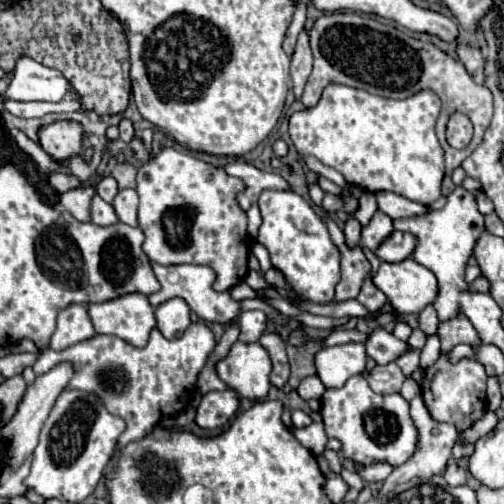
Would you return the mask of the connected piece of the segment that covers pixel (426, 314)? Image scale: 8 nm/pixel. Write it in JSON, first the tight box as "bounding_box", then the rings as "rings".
{"bounding_box":[420,304,440,334],"rings":[[[428,304],[422,312],[420,312],[420,330],[424,330],[426,334],[436,334],[440,320],[436,316],[436,310],[432,304]]]}

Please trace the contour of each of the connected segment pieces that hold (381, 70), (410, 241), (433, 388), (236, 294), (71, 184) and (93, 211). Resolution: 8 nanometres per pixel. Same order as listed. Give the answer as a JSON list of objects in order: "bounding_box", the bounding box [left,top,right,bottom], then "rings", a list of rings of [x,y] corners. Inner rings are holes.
[{"bounding_box":[302,12,492,176],"rings":[[[334,12],[318,18],[310,30],[310,46],[314,54],[314,70],[304,86],[302,104],[306,108],[316,106],[322,90],[334,82],[362,88],[382,98],[408,98],[420,90],[432,90],[442,100],[436,132],[444,148],[446,176],[450,176],[452,170],[458,168],[464,158],[468,158],[468,154],[472,154],[472,150],[482,142],[484,130],[492,120],[492,92],[486,86],[476,84],[458,60],[450,58],[436,46],[416,40],[396,26],[382,24],[376,18],[360,16],[356,12]],[[454,112],[466,114],[474,124],[472,142],[464,150],[456,150],[446,142],[446,124]]]},{"bounding_box":[374,230,416,262],"rings":[[[396,230],[376,248],[374,254],[384,262],[402,262],[414,252],[414,246],[416,246],[416,238],[412,234]]]},{"bounding_box":[420,356,488,434],"rings":[[[440,356],[434,366],[424,370],[424,380],[420,382],[422,400],[434,420],[454,424],[460,434],[460,432],[468,430],[468,426],[472,426],[472,422],[480,420],[484,416],[484,412],[488,410],[486,378],[488,376],[484,372],[484,366],[478,364],[476,360],[460,360],[458,364],[452,364],[444,356]]]},{"bounding_box":[232,282,258,300],"rings":[[[240,282],[232,288],[232,298],[234,300],[244,300],[244,298],[258,298],[258,292],[252,290],[246,282]]]},{"bounding_box":[50,174,82,192],"rings":[[[50,174],[50,186],[58,192],[68,192],[68,190],[74,190],[78,186],[82,186],[82,180],[78,180],[74,174]]]},{"bounding_box":[90,194,118,226],"rings":[[[96,194],[90,204],[90,220],[100,226],[110,226],[110,224],[118,222],[118,216],[116,216],[114,208]]]}]

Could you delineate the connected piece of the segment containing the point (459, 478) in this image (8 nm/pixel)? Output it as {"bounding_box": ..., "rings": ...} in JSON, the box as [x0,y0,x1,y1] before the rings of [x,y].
{"bounding_box":[442,460,466,486],"rings":[[[454,460],[448,462],[448,466],[446,466],[446,470],[444,470],[442,476],[444,476],[444,480],[450,486],[462,486],[462,484],[466,484],[466,472]]]}

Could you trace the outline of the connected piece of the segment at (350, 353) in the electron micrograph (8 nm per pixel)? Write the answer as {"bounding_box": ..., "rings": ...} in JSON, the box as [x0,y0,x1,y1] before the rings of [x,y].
{"bounding_box":[316,344,368,388],"rings":[[[362,344],[330,346],[316,354],[316,370],[326,388],[340,388],[350,376],[366,372],[366,360],[368,354]]]}

